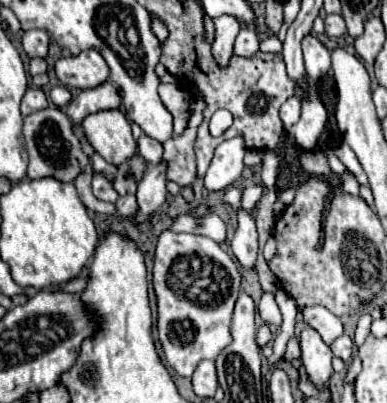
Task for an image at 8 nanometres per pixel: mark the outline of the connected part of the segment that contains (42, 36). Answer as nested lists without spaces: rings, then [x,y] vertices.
[[[30,29],[22,35],[22,45],[28,57],[46,57],[48,53],[48,33],[42,29]]]

